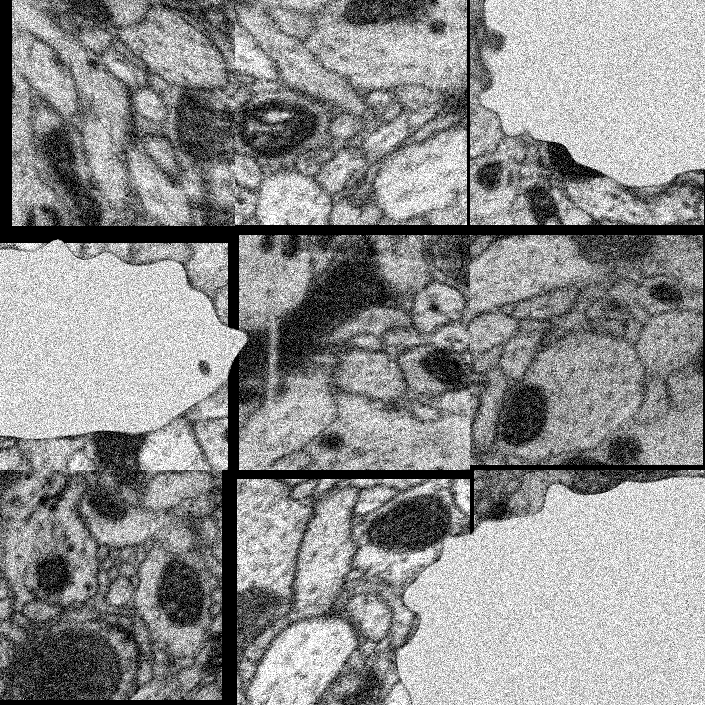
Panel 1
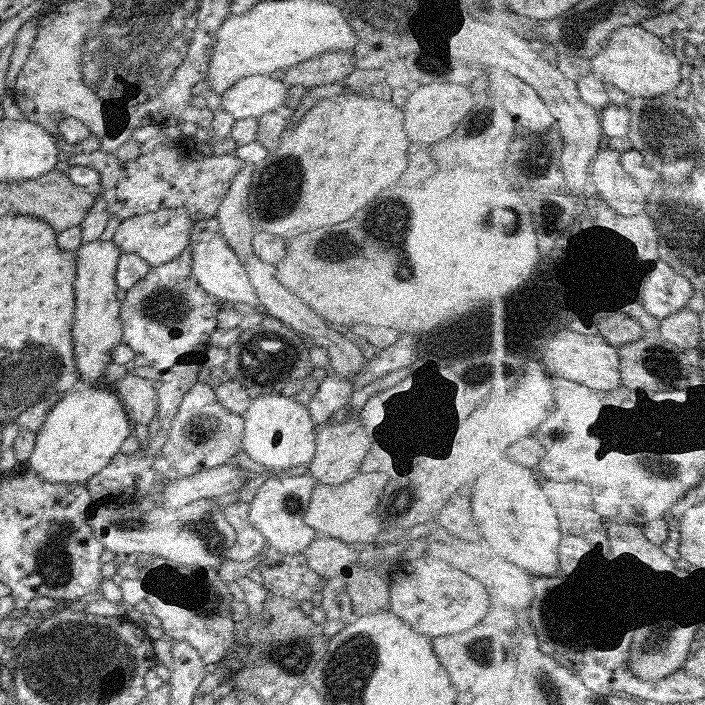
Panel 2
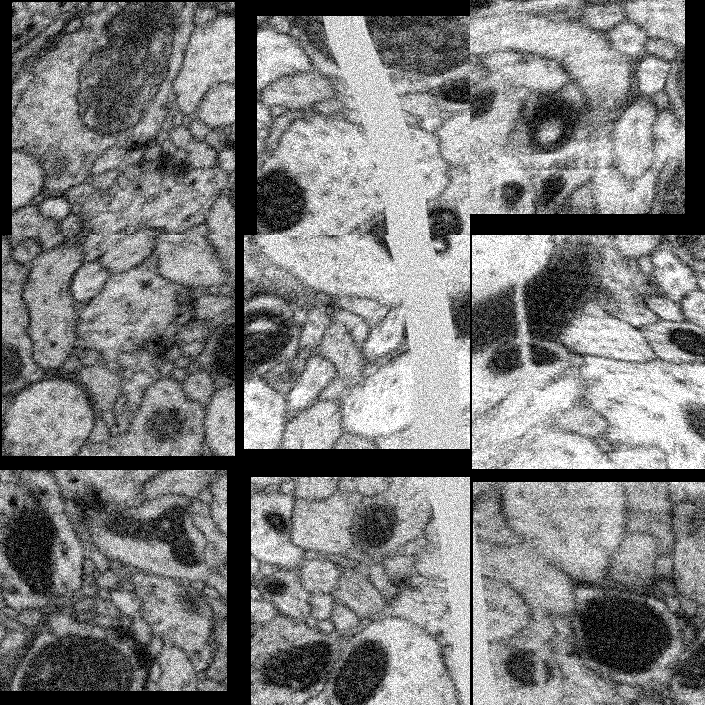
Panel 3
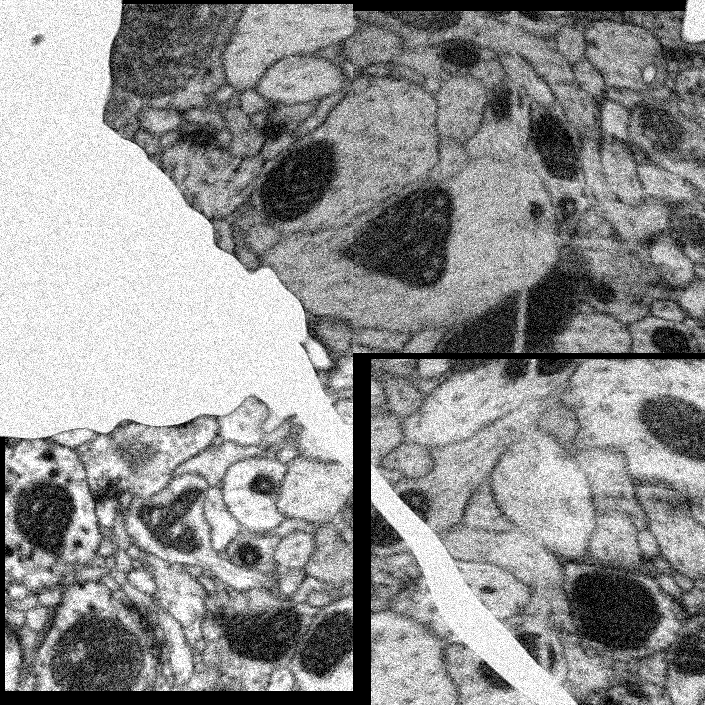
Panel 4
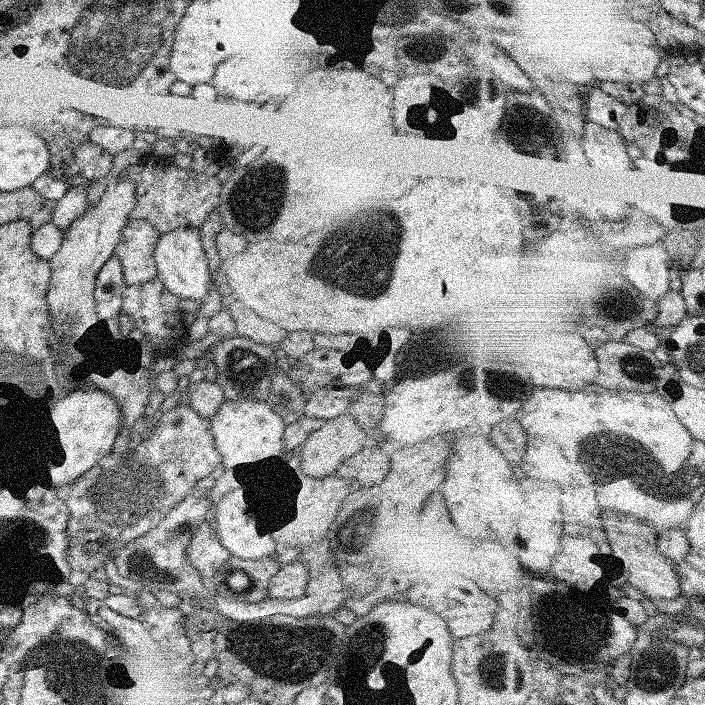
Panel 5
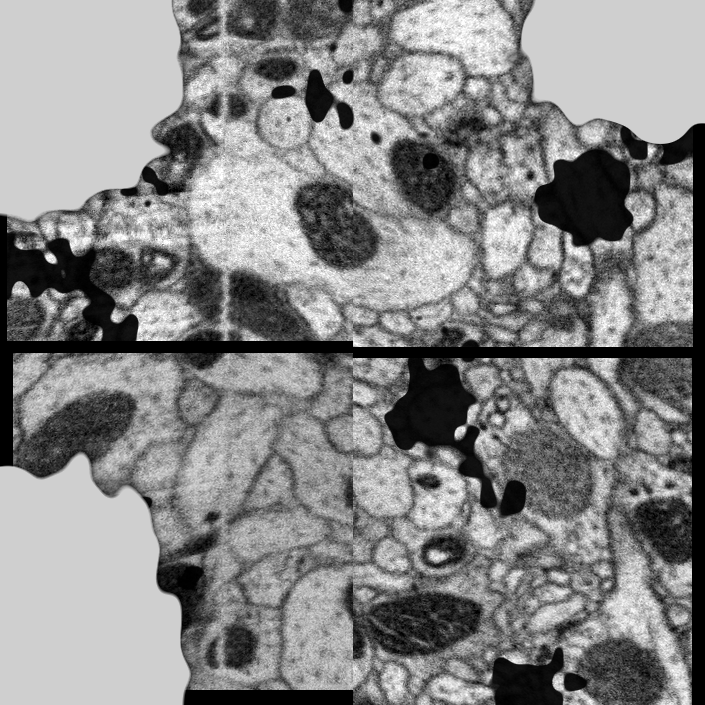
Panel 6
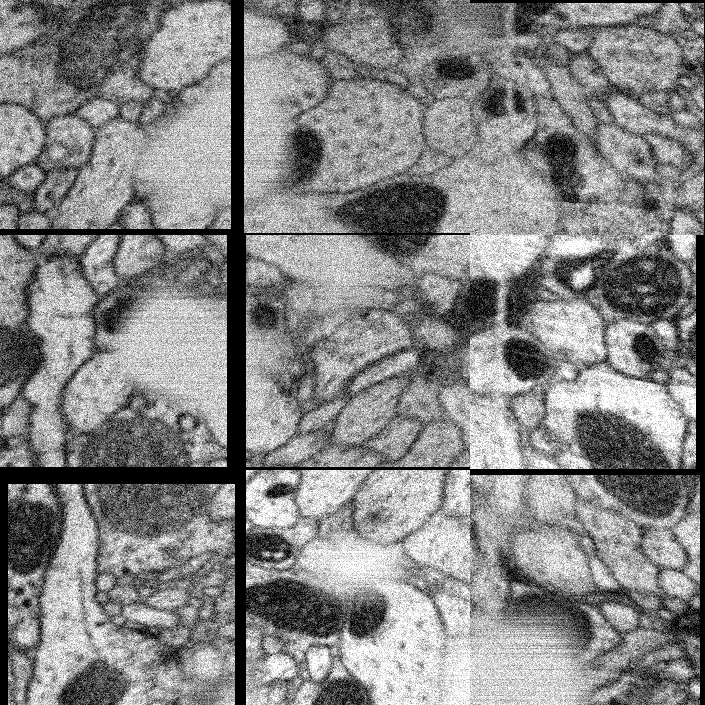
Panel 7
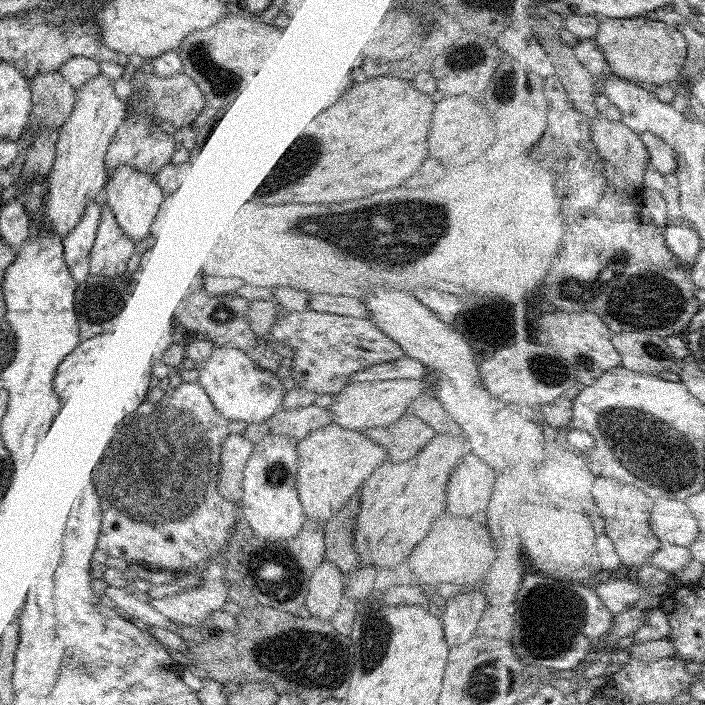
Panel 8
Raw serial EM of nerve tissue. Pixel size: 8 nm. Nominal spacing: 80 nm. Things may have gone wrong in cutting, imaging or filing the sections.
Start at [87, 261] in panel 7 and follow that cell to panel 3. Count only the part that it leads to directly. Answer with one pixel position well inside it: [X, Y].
[90, 279]

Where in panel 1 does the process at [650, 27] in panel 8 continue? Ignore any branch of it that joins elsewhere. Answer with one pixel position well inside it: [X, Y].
[176, 51]

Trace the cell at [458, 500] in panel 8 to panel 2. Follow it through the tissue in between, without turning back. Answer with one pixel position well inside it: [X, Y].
[457, 517]

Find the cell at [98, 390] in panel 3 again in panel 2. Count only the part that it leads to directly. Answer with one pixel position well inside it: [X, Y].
[139, 395]

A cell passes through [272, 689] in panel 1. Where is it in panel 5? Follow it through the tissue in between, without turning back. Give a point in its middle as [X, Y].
[78, 431]

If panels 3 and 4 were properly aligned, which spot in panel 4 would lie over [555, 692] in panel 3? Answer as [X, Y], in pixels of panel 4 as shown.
[558, 672]

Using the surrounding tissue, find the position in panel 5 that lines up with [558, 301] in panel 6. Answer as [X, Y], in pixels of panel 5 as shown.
[123, 321]

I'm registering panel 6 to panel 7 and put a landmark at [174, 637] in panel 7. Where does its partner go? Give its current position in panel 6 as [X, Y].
[546, 635]

